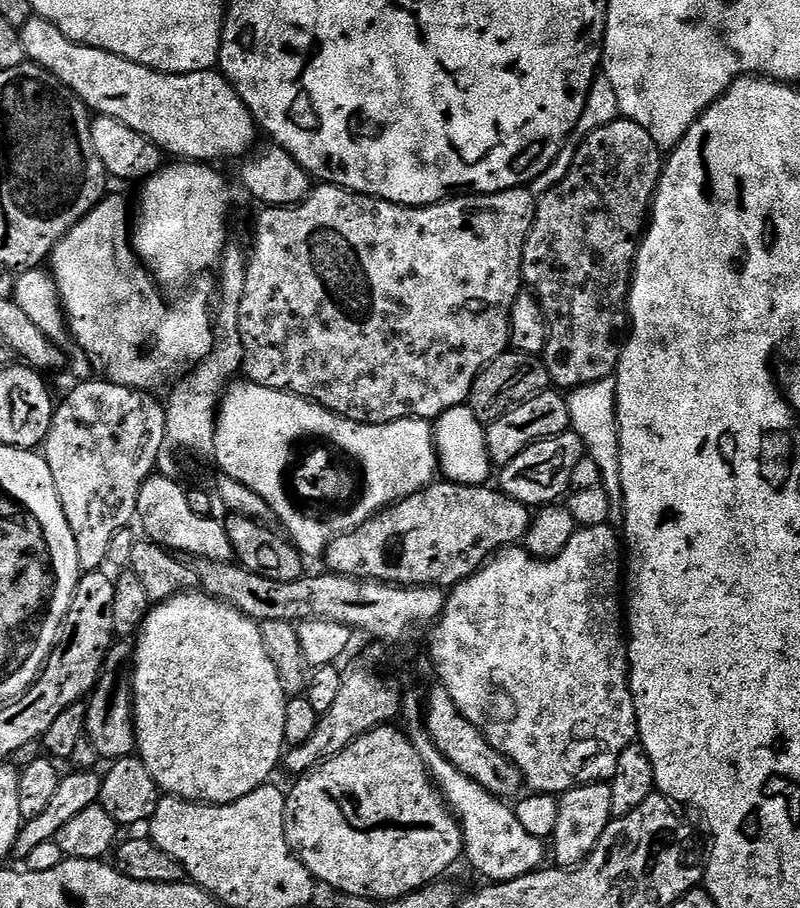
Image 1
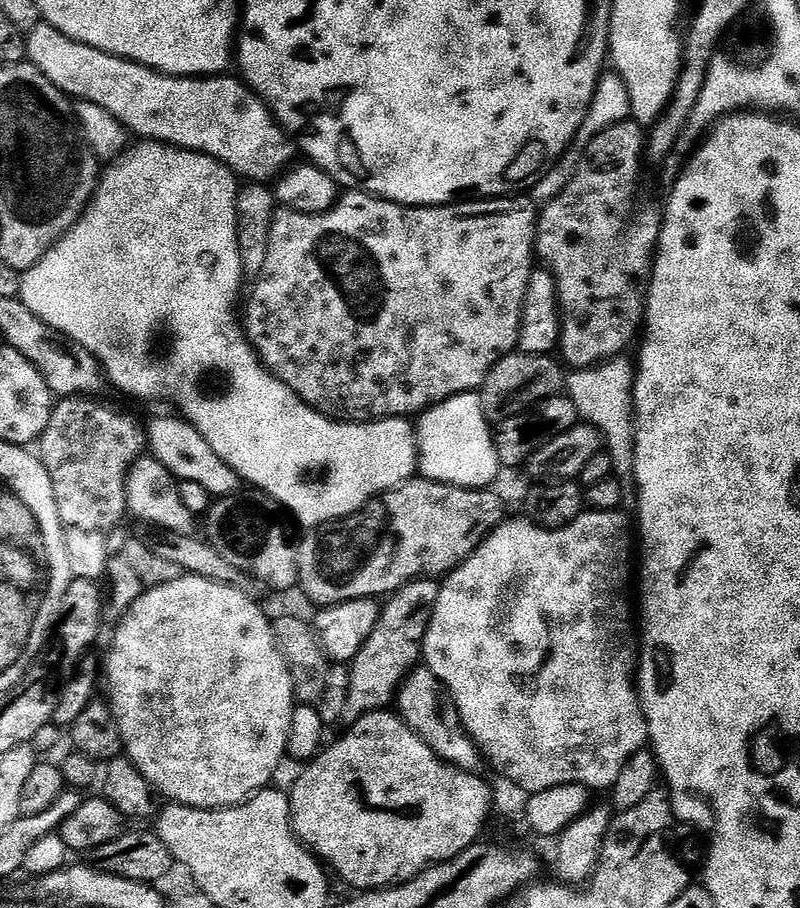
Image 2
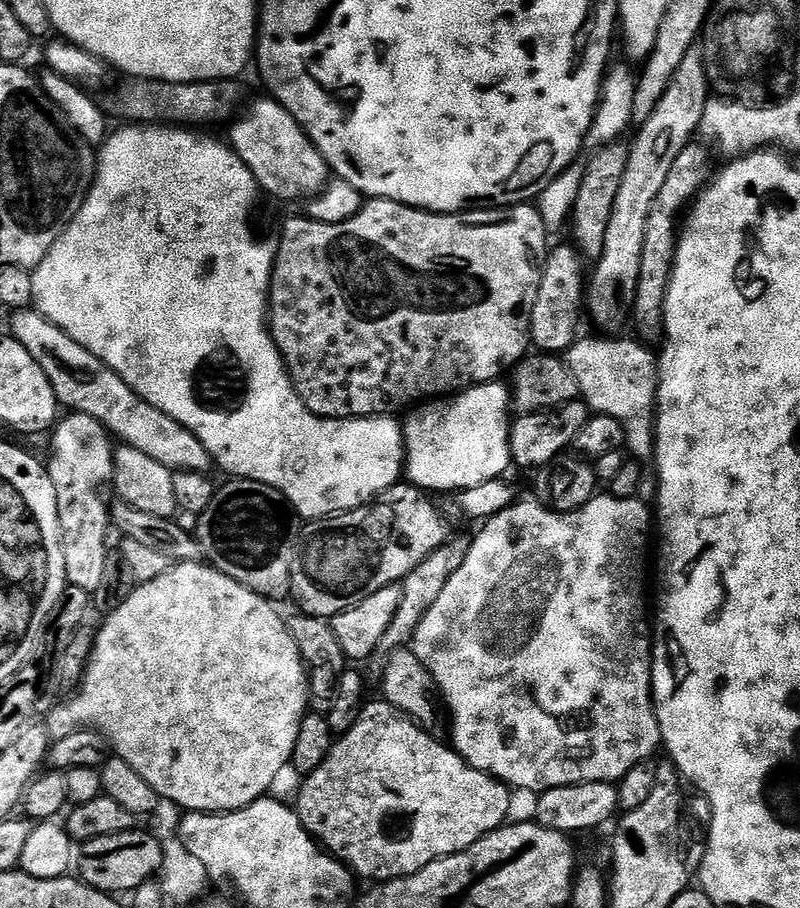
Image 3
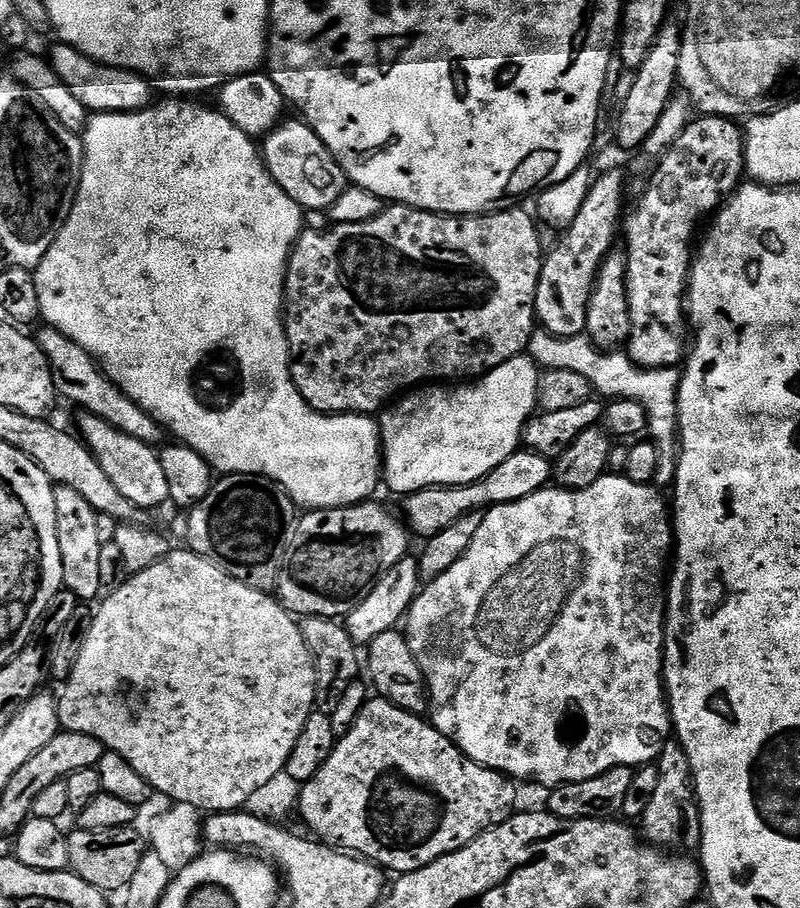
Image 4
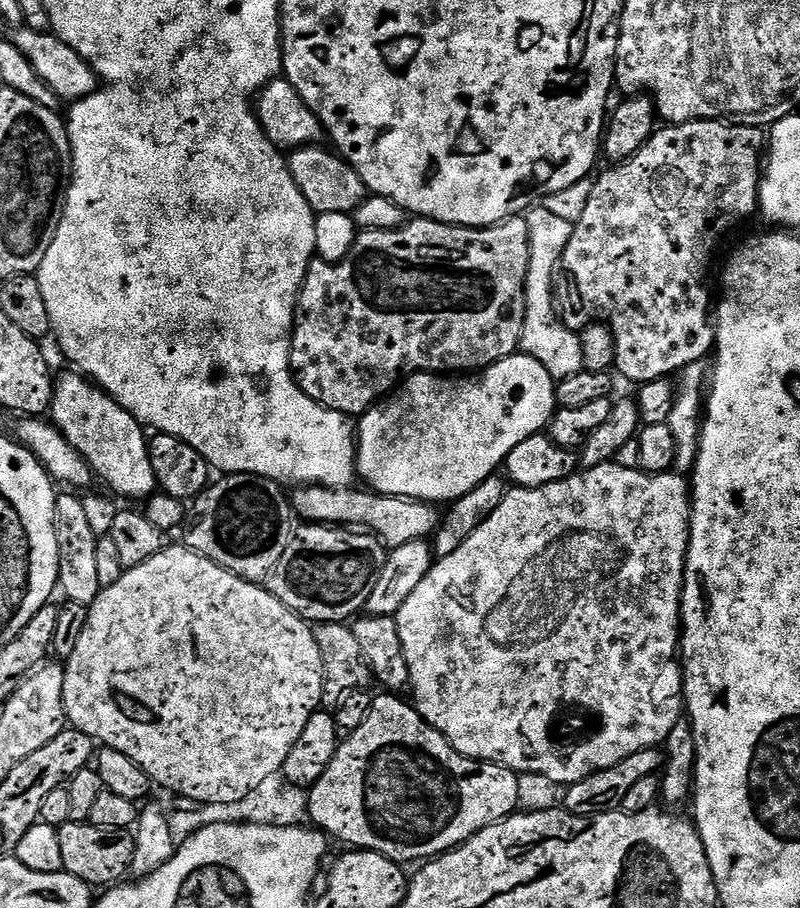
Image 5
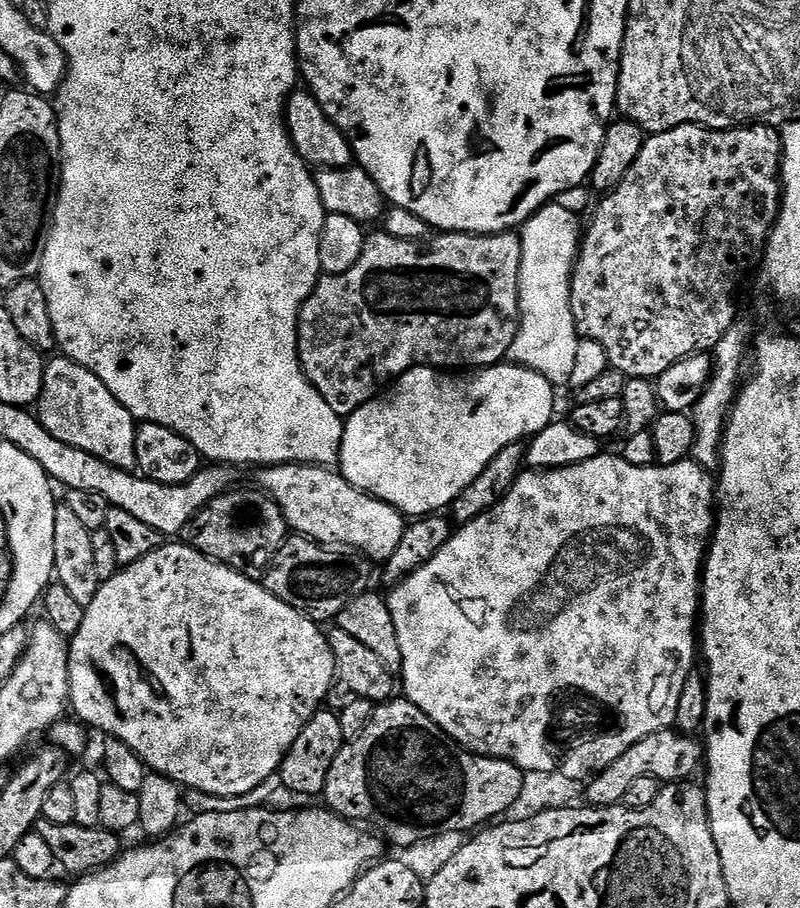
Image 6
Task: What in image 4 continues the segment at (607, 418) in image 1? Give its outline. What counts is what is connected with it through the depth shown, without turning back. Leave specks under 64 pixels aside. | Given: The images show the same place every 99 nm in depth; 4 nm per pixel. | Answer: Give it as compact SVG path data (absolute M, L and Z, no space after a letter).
M537 330L533 332L526 352L541 369L561 368L582 374L582 378L586 378L586 382L590 382L601 397L608 396L607 398L612 400L637 400L648 414L647 435L658 450L658 474L655 483L665 486L664 484L671 485L675 481L676 457L680 454L678 394L682 372L679 367L640 368L627 351L602 352L592 345L592 339L586 334L552 336L546 331Z

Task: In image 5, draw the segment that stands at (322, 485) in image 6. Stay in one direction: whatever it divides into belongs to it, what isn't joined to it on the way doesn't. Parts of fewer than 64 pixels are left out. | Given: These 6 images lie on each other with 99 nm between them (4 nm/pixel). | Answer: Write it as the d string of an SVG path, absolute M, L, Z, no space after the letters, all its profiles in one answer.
M320 484L300 486L291 493L290 499L295 515L301 521L313 524L331 524L333 526L355 526L360 530L367 530L373 536L379 536L389 549L406 546L406 542L428 540L440 526L442 512L435 503L423 500L406 500L402 496L382 496L379 492L363 490L359 492L356 486L347 488L323 488Z

